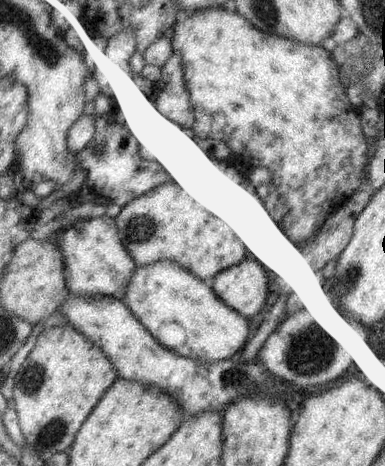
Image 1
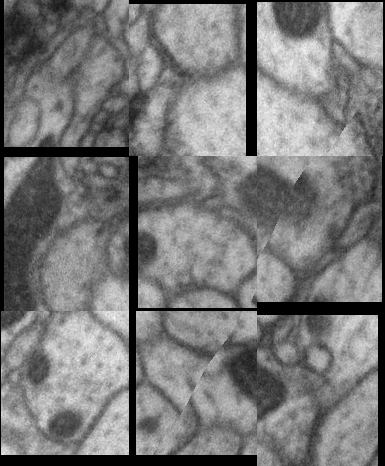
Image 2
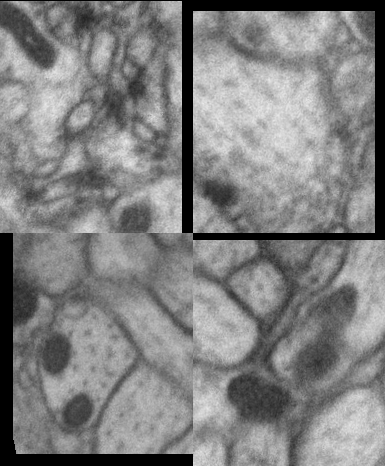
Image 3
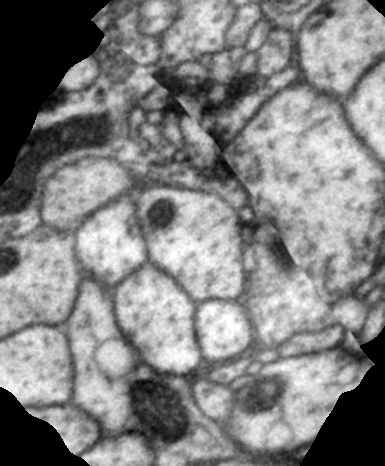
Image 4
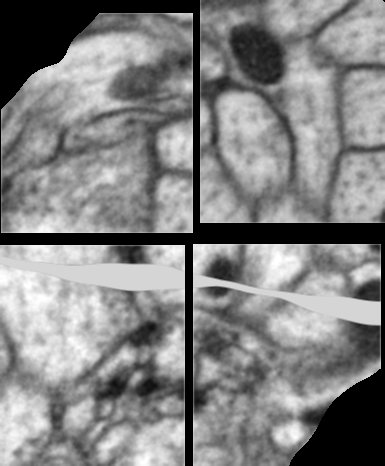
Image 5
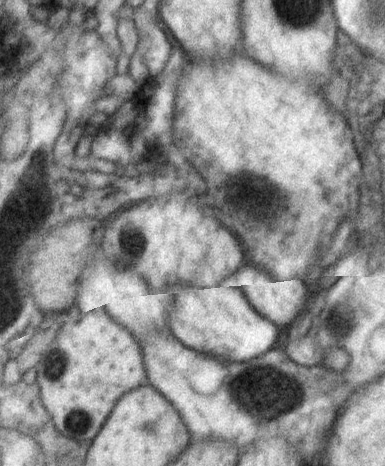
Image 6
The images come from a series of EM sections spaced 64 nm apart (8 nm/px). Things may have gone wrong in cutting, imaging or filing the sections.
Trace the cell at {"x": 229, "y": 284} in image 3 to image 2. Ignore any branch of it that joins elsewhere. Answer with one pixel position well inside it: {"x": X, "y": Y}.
{"x": 266, "y": 281}

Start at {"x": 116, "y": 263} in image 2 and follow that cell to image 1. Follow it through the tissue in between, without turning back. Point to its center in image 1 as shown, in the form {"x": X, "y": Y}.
{"x": 178, "y": 223}

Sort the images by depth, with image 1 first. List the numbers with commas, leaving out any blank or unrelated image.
1, 3, 5, 4, 6, 2

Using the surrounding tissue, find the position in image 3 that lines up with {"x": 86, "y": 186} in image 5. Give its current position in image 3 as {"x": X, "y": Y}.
{"x": 301, "y": 214}

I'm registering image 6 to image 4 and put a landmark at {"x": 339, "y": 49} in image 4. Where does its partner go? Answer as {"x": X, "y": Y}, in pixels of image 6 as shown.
{"x": 201, "y": 4}

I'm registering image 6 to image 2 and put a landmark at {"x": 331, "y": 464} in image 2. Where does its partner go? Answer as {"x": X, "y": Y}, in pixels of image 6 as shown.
{"x": 351, "y": 464}

